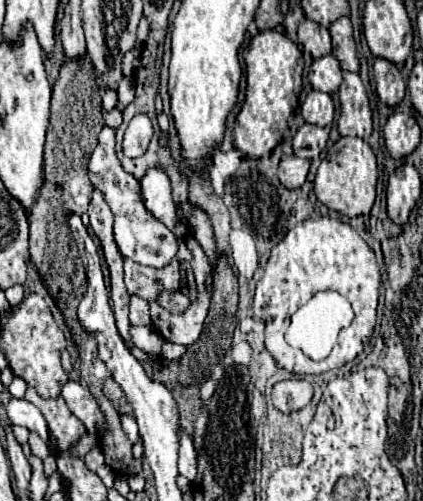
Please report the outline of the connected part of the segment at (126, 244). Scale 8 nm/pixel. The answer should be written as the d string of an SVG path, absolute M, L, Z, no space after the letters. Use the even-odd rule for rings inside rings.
M106 126L102 128L98 146L90 156L90 166L88 166L90 180L96 188L104 192L104 198L110 204L110 210L114 212L114 238L116 238L116 244L122 256L132 258L134 262L142 266L162 268L176 256L176 250L178 250L176 238L166 226L162 226L156 218L152 218L152 214L142 206L138 180L132 174L126 174L120 166L120 160L116 158L116 152L114 152L116 136L114 134L116 132L112 128L106 128Z

